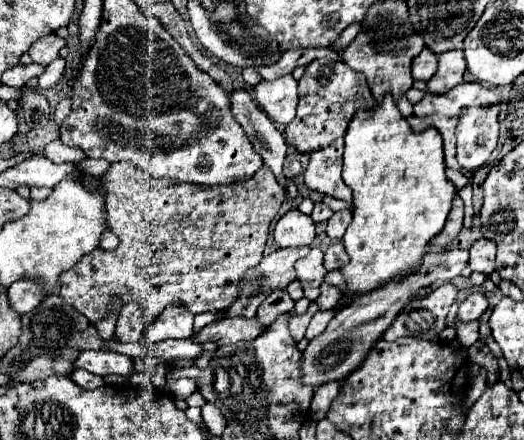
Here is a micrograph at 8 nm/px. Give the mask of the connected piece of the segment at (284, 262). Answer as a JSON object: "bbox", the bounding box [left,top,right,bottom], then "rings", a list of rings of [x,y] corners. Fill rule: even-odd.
{"bbox":[228,247,308,315],"rings":[[[308,247],[278,249],[262,259],[258,267],[248,271],[248,279],[240,283],[240,299],[228,307],[228,315],[256,315],[258,305],[276,287],[286,287],[296,277],[294,263],[308,255]]]}

